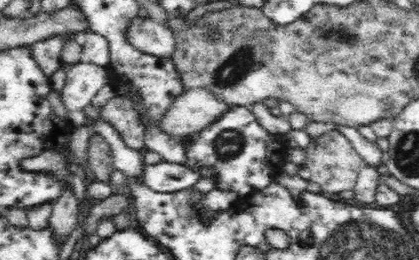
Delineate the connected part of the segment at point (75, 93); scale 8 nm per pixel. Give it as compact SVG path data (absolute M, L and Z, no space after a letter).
M76 63L72 66L66 67L66 84L64 88L60 90L62 95L62 101L64 101L64 107L68 111L66 120L72 122L72 126L84 126L86 122L86 116L83 112L83 108L89 105L91 100L96 96L96 93L103 87L110 83L111 74L107 67L100 67L91 63Z

